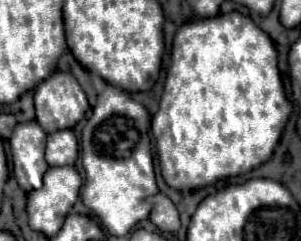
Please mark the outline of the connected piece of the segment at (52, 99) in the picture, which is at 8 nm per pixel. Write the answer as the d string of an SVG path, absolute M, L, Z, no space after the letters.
M56 71L34 92L36 120L46 132L74 128L90 108L86 94L76 78Z

